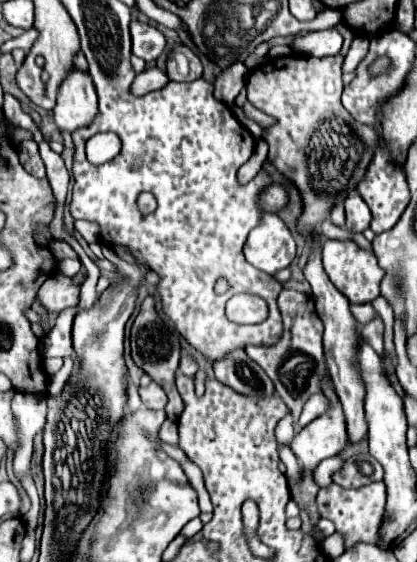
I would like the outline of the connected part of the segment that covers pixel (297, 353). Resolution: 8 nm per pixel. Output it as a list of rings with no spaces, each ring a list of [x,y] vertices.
[[[282,290],[278,296],[278,308],[282,312],[284,322],[284,336],[274,346],[248,346],[246,354],[262,366],[262,370],[270,376],[270,380],[276,386],[276,394],[282,396],[288,408],[294,416],[294,428],[298,433],[298,420],[302,412],[306,398],[312,394],[322,393],[322,382],[326,378],[326,360],[322,352],[322,332],[324,324],[316,312],[314,300],[308,294],[296,292],[296,290]]]

